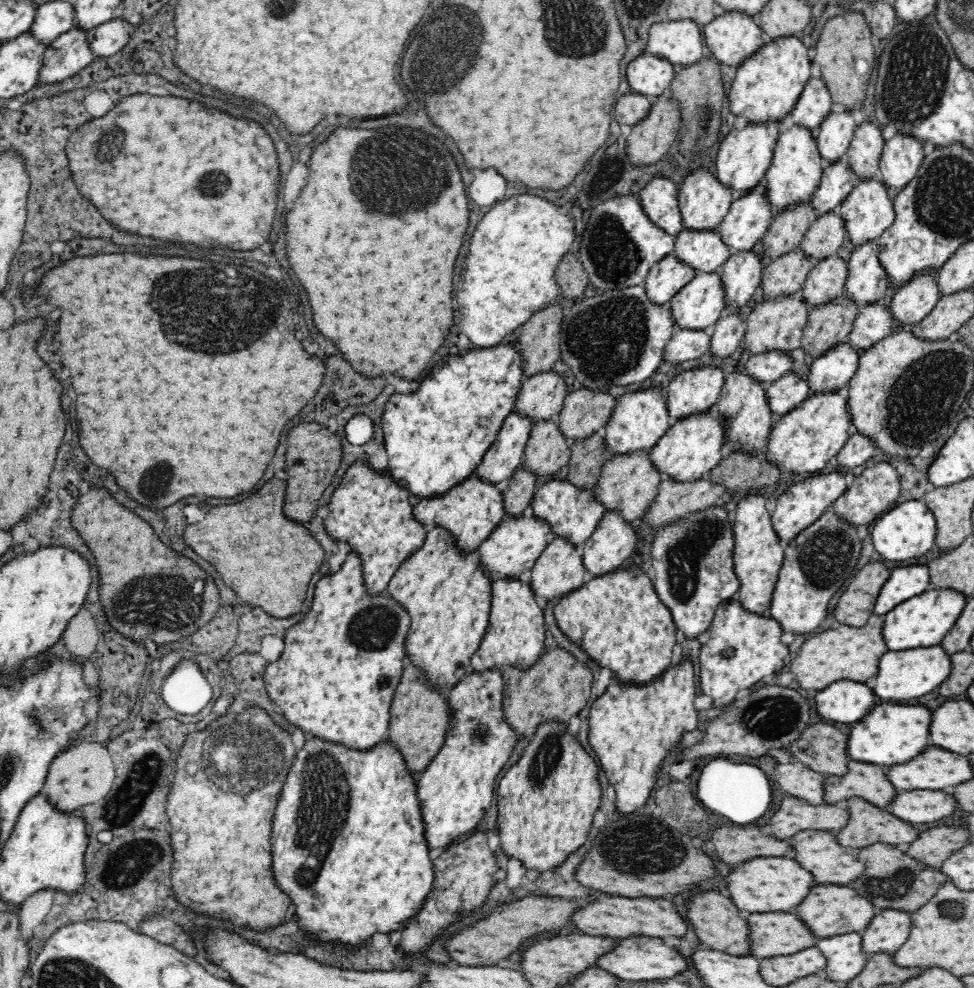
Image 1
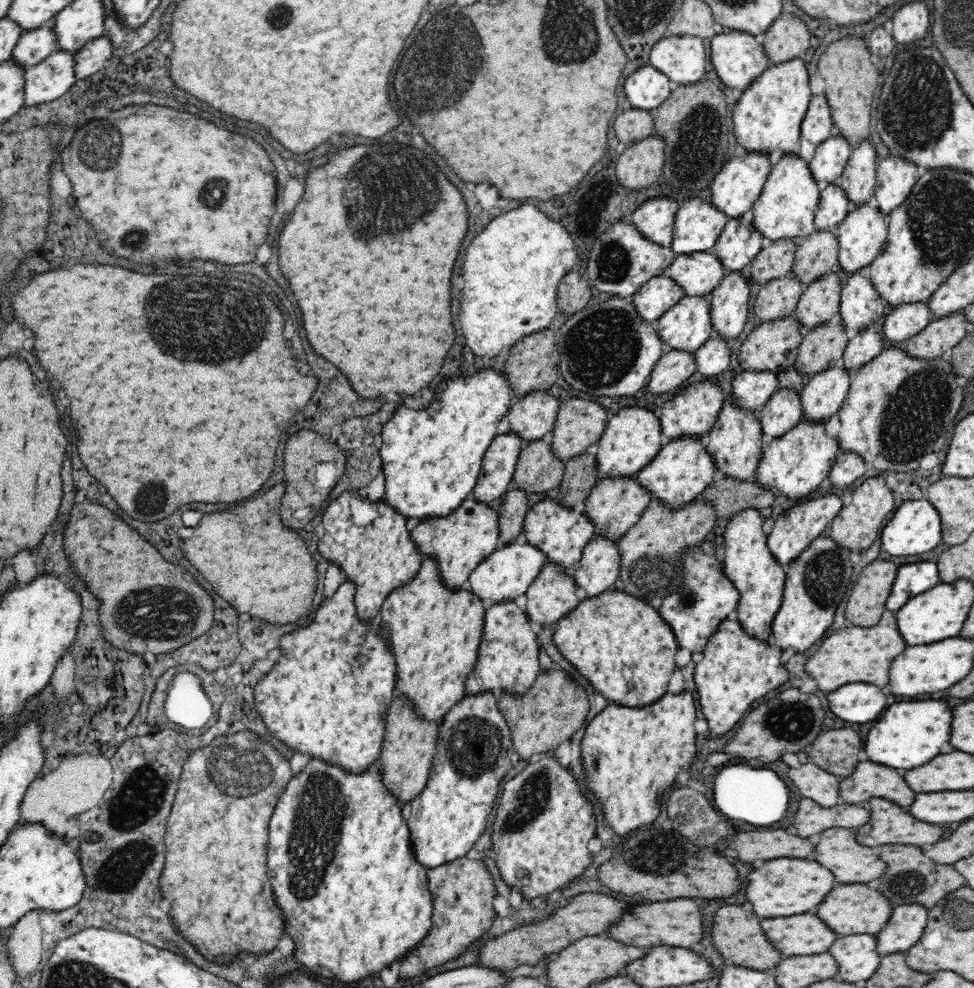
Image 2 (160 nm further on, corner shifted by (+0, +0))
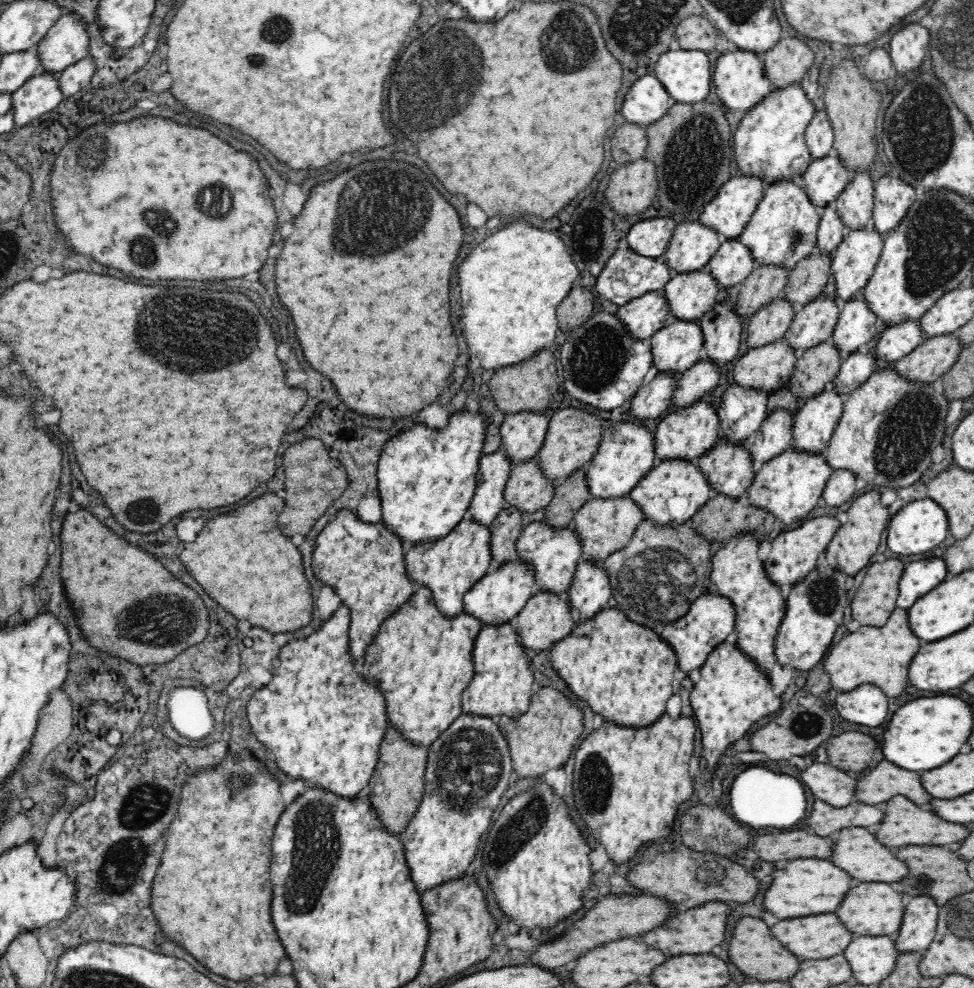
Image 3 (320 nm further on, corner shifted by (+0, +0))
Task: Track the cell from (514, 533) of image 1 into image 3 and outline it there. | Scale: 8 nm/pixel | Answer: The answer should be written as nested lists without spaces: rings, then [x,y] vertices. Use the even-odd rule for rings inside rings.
[[[524,561],[506,563],[490,569],[463,598],[463,613],[472,616],[483,627],[500,628],[518,618],[522,608],[528,603],[534,588],[534,571]]]

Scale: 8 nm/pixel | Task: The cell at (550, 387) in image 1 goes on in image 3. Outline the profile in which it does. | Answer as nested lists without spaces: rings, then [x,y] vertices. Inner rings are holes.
[[[522,411],[507,415],[500,427],[501,450],[511,466],[536,459],[548,430],[550,415]]]

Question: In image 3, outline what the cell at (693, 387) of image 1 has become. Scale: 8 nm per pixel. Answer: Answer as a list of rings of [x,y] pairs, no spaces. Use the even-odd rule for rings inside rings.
[[[701,400],[692,404],[690,408],[676,410],[666,416],[657,426],[654,436],[654,452],[662,461],[687,460],[696,462],[701,456],[711,451],[719,436],[719,416],[717,408],[705,404]]]

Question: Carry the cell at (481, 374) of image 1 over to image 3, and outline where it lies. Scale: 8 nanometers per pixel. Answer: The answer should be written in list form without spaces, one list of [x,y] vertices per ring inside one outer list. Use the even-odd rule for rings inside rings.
[[[474,404],[468,412],[454,414],[444,430],[432,430],[424,424],[416,424],[408,432],[394,436],[382,449],[377,466],[377,494],[380,499],[382,522],[403,542],[412,546],[435,543],[447,537],[464,518],[476,488],[476,476],[484,444],[486,420],[476,415]]]

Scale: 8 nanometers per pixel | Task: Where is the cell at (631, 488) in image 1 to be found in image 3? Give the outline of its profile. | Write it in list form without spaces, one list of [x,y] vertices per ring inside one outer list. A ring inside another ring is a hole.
[[[629,496],[617,499],[590,499],[574,515],[571,529],[580,539],[581,558],[600,566],[613,552],[624,548],[644,520],[640,507]]]

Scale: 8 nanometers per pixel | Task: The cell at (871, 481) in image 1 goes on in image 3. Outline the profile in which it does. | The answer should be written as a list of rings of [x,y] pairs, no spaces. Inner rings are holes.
[[[878,489],[859,496],[848,508],[846,514],[848,515],[848,522],[841,525],[836,531],[824,556],[826,562],[835,569],[842,571],[846,578],[855,578],[856,574],[870,562],[870,558],[880,546],[882,532],[886,530],[888,522],[890,522],[890,514],[888,509],[882,507],[880,503]]]

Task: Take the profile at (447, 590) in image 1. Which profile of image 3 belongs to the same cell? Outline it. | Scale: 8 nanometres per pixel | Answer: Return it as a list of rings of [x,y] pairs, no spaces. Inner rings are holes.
[[[416,587],[404,608],[400,608],[396,616],[390,616],[382,624],[378,636],[368,646],[364,661],[357,671],[363,680],[372,683],[382,693],[388,726],[394,727],[413,746],[432,748],[435,740],[461,715],[463,692],[472,681],[475,670],[472,650],[482,628],[483,624],[468,614],[460,614],[454,620],[445,618],[436,609],[430,590]]]

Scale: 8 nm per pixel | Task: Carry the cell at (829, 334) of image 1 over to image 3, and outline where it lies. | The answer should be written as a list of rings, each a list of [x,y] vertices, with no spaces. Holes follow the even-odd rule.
[[[830,341],[809,348],[798,357],[787,386],[801,404],[802,401],[830,389],[841,367],[842,358]]]

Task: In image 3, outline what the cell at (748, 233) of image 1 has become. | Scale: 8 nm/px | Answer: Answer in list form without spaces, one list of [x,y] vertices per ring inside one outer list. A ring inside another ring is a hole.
[[[736,238],[722,241],[706,270],[714,282],[726,290],[740,285],[756,268],[748,247]]]

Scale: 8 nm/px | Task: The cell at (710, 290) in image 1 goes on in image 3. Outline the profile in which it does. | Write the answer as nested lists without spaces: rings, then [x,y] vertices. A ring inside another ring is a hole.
[[[670,320],[648,340],[652,353],[651,375],[682,374],[691,369],[704,354],[702,329],[694,321]]]

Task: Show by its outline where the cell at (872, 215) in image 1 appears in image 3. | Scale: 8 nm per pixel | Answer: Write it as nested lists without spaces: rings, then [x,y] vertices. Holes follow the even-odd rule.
[[[870,226],[859,231],[848,232],[836,247],[831,258],[831,274],[834,275],[835,280],[835,300],[840,306],[856,297],[862,297],[862,290],[873,276],[879,262],[883,239],[882,235]]]

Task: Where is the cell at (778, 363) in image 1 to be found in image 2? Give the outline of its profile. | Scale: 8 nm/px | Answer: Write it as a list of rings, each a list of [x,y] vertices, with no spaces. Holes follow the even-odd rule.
[[[742,371],[733,379],[730,401],[743,412],[758,415],[777,389],[778,375],[768,371]]]

